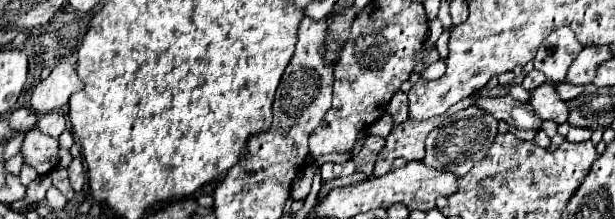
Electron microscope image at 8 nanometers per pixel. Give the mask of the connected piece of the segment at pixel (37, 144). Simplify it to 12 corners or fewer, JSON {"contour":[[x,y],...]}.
{"contour":[[34,129],[24,139],[24,161],[40,175],[58,165],[58,139]]}

